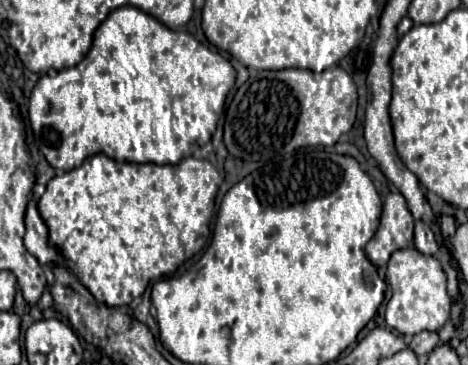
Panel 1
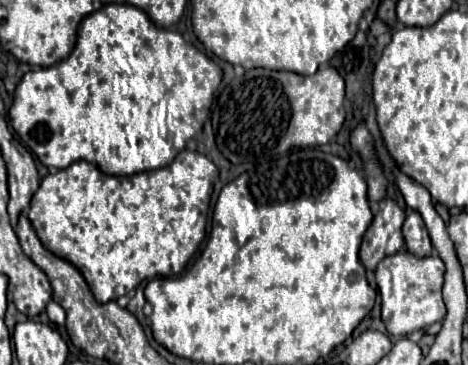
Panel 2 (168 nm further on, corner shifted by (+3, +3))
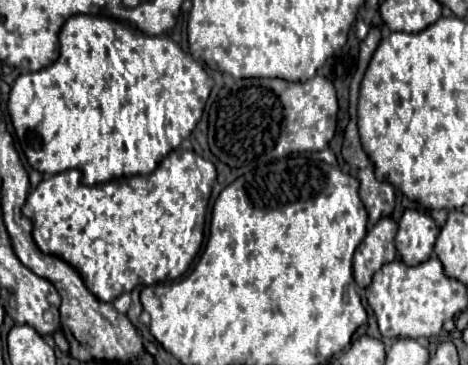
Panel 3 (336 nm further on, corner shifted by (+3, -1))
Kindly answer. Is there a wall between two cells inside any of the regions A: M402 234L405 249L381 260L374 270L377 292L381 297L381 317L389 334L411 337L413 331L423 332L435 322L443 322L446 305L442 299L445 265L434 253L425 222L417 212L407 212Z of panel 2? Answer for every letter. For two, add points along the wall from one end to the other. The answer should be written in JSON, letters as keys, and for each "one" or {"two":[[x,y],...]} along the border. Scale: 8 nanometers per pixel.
{"A":{"two":[[405,249],[418,256],[433,253]]}}

